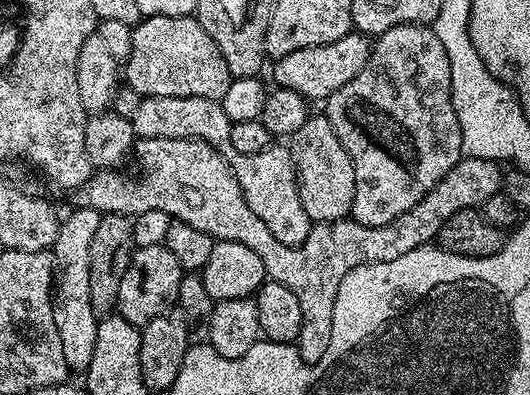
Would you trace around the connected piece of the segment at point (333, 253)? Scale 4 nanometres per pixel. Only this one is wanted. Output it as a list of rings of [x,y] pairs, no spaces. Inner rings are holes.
[[[143,137],[136,142],[135,161],[136,157],[141,164],[141,178],[138,181],[121,173],[125,171],[117,169],[94,171],[76,189],[76,204],[83,209],[94,209],[102,215],[114,213],[130,219],[138,217],[143,211],[167,211],[172,220],[191,223],[191,227],[207,231],[207,235],[216,240],[234,241],[251,247],[251,251],[255,251],[255,255],[259,255],[259,260],[263,263],[266,278],[291,287],[291,291],[299,298],[299,307],[303,310],[303,327],[299,327],[299,339],[295,343],[295,348],[307,365],[318,365],[331,347],[331,319],[335,319],[335,295],[339,295],[339,283],[343,283],[345,276],[355,271],[355,267],[399,259],[399,255],[407,255],[407,251],[422,249],[424,245],[436,242],[443,223],[447,223],[447,219],[451,219],[455,211],[477,209],[503,189],[503,169],[498,162],[462,156],[457,165],[451,167],[451,171],[447,171],[445,178],[434,189],[427,191],[427,195],[423,195],[423,199],[419,199],[415,207],[411,207],[411,211],[391,219],[391,223],[367,227],[352,219],[326,221],[314,224],[301,245],[288,245],[279,243],[279,239],[271,235],[267,223],[263,223],[263,219],[259,219],[259,215],[255,215],[255,211],[247,207],[247,199],[231,167],[225,161],[224,152],[214,149],[209,142],[196,141],[193,137]]]

